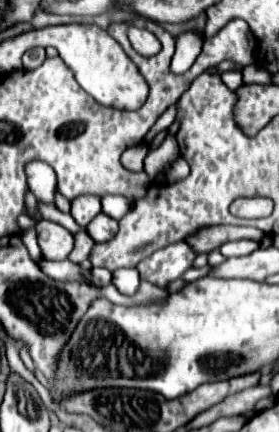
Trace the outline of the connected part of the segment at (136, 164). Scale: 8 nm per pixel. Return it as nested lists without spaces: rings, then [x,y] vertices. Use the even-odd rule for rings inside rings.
[[[146,143],[136,145],[132,149],[126,149],[126,153],[122,155],[122,165],[128,171],[142,171],[142,163],[144,163],[146,153],[148,153],[148,145]]]

